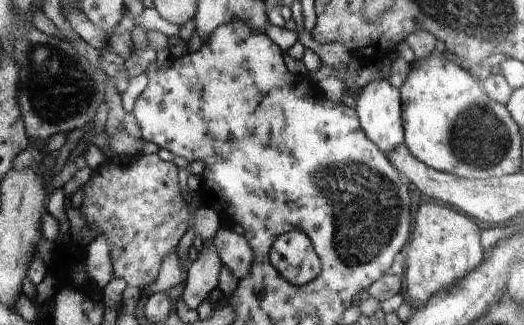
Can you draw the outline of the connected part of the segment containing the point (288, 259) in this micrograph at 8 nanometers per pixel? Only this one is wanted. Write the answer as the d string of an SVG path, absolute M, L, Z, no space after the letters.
M299 227L280 235L273 242L269 259L291 285L308 285L309 281L320 276L323 268L313 241Z

